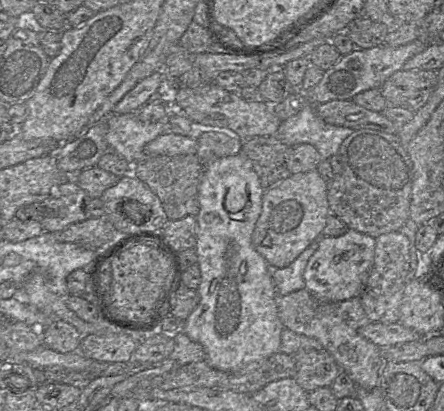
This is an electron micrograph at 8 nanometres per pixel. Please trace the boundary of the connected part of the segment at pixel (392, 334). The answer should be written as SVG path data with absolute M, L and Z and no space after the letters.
M370 322L361 326L358 332L380 348L416 341L423 337L419 332L409 329L399 322L392 324Z

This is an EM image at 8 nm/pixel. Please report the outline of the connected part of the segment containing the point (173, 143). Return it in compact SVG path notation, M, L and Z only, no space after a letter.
M166 131L145 145L144 156L155 157L160 155L175 156L196 154L197 148L197 139Z

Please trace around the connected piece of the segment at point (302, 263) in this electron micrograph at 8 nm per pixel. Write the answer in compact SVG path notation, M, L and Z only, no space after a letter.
M318 237L305 249L296 260L285 268L272 268L272 278L276 286L276 292L281 296L287 296L292 292L305 289L303 274L309 259L318 249L322 237Z

